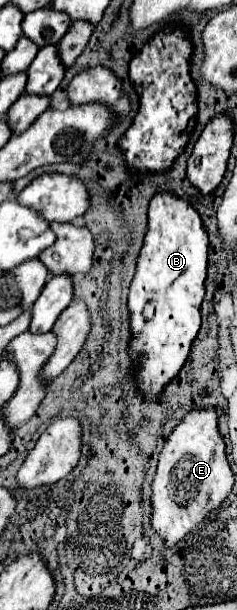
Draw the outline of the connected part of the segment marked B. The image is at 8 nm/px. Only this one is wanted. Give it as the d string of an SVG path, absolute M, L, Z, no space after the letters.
M157 192L149 204L149 230L129 288L133 330L131 354L135 356L137 350L147 354L147 364L141 374L141 390L147 400L159 398L163 388L177 376L199 332L199 308L205 296L207 278L207 250L207 230L189 200L173 192Z

